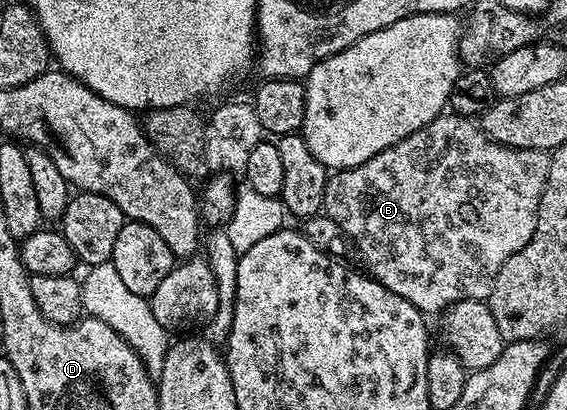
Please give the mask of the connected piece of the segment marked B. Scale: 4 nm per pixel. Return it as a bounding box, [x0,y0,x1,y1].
[322,114,550,314]

